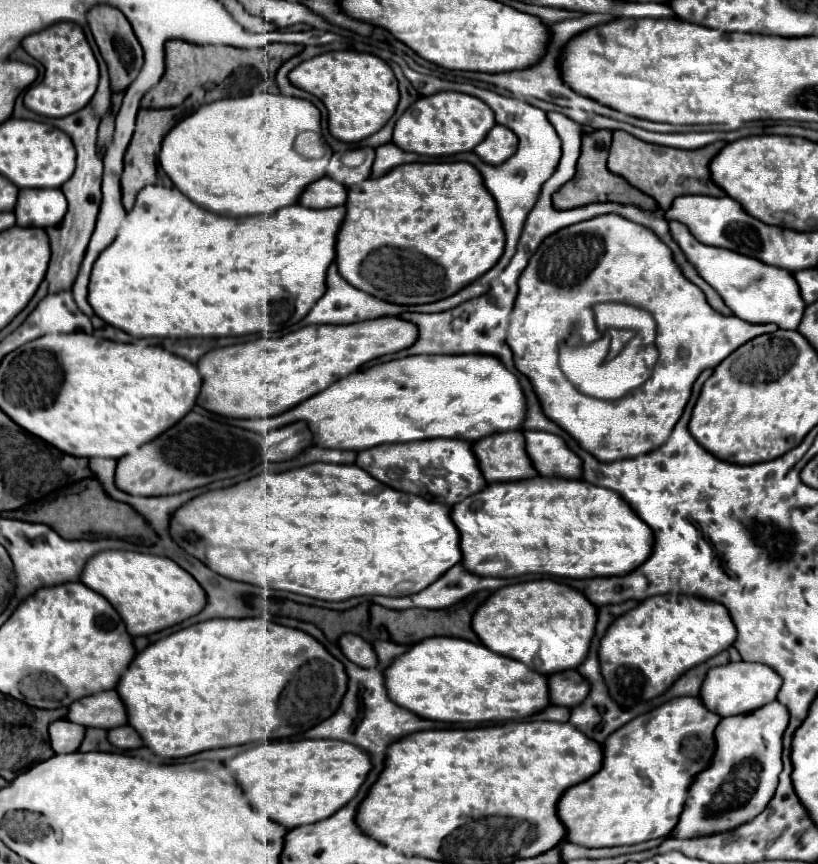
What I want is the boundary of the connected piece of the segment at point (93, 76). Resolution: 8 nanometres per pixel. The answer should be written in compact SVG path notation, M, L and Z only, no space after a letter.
M58 22L42 32L26 36L22 48L44 66L44 80L30 86L24 94L24 106L28 110L50 118L62 118L82 110L92 100L98 86L98 62L78 24Z

